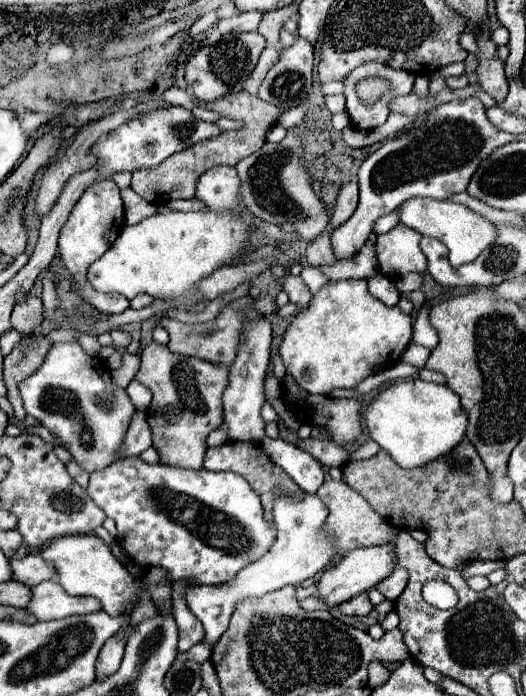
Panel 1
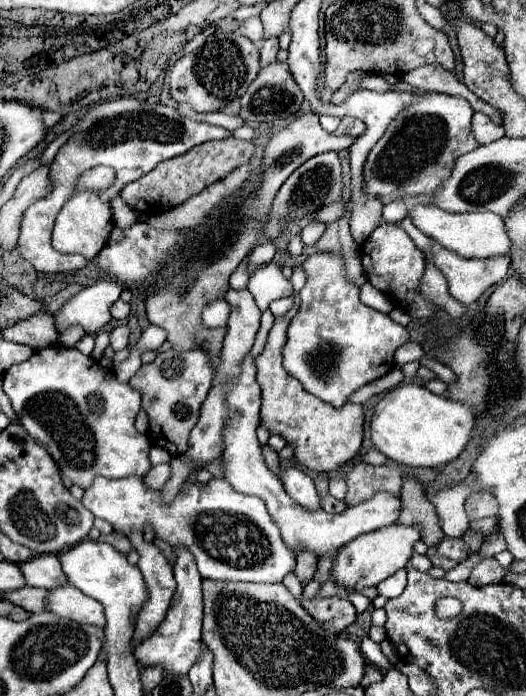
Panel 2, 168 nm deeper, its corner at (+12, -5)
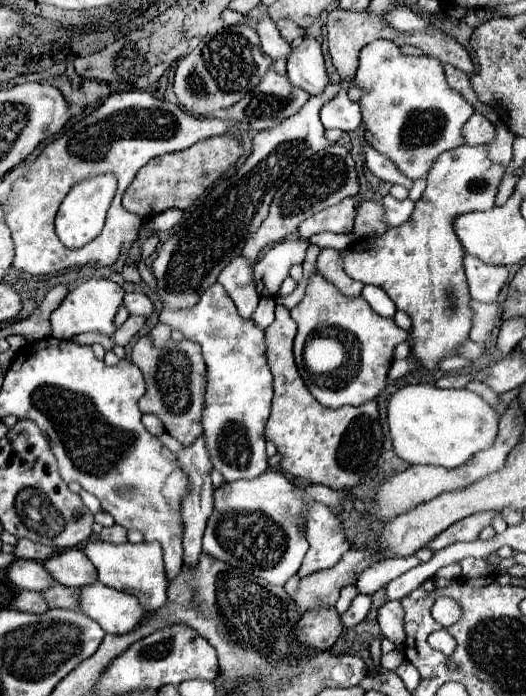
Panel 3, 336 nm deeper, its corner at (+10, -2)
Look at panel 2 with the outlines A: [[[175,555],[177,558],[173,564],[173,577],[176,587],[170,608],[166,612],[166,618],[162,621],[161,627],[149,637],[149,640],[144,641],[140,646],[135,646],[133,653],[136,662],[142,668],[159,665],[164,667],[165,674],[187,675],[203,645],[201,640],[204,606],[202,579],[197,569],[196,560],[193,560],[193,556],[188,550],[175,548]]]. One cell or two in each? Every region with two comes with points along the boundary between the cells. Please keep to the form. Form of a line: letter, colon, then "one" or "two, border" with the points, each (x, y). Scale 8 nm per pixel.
A: one

